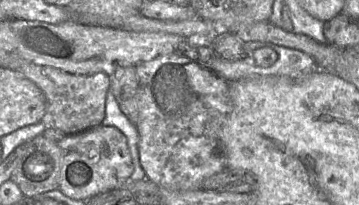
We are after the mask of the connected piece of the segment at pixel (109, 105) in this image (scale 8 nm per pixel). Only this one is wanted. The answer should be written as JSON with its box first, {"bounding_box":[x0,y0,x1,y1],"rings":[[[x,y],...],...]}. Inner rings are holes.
{"bounding_box":[102,90,146,181],"rings":[[[110,90],[106,96],[105,117],[103,119],[102,126],[115,127],[126,136],[134,165],[131,181],[145,179],[146,173],[140,161],[138,130],[136,126],[132,124],[127,116],[122,112],[118,101]]]}

